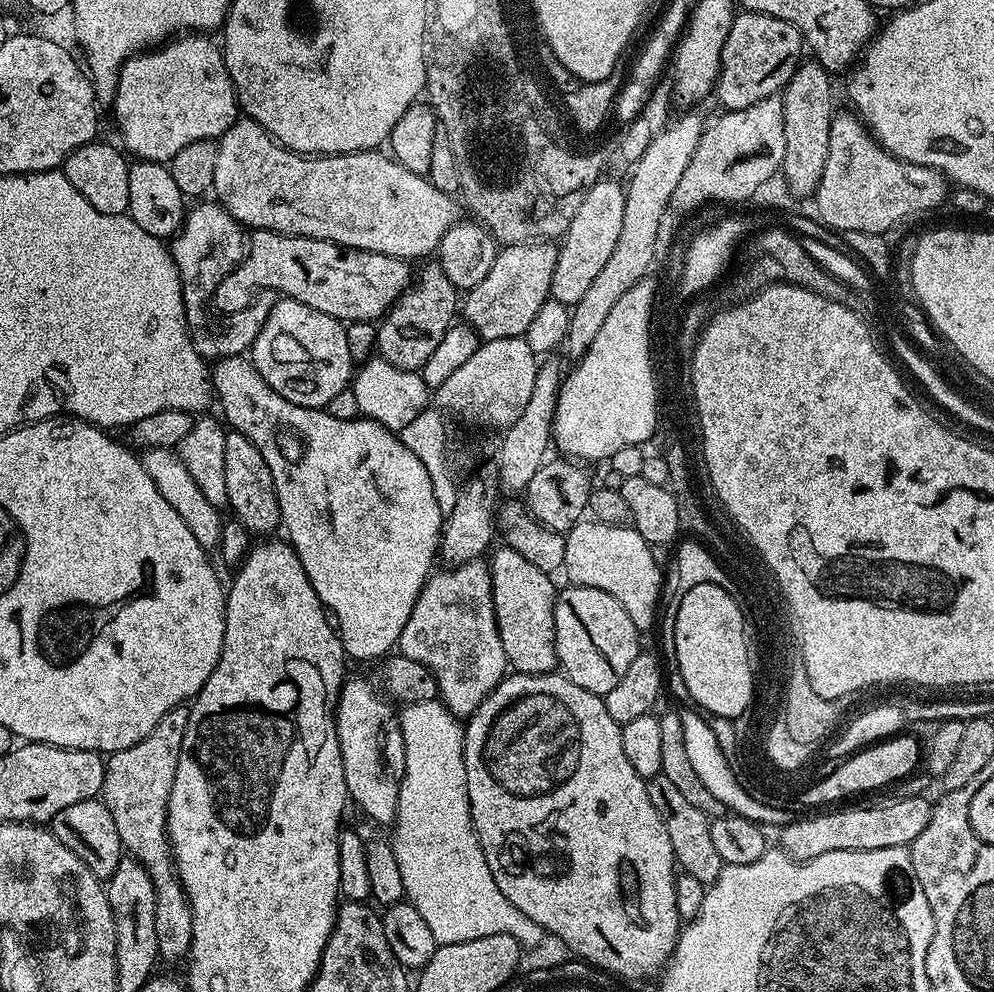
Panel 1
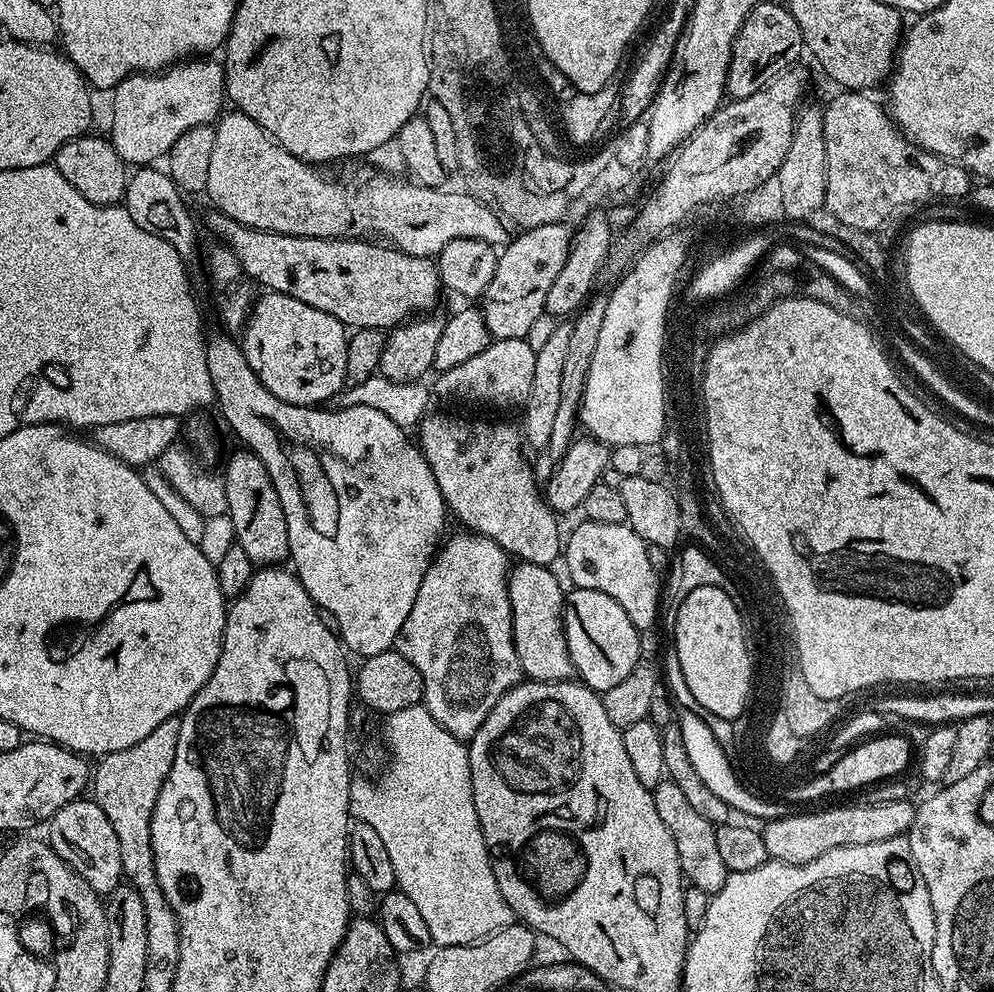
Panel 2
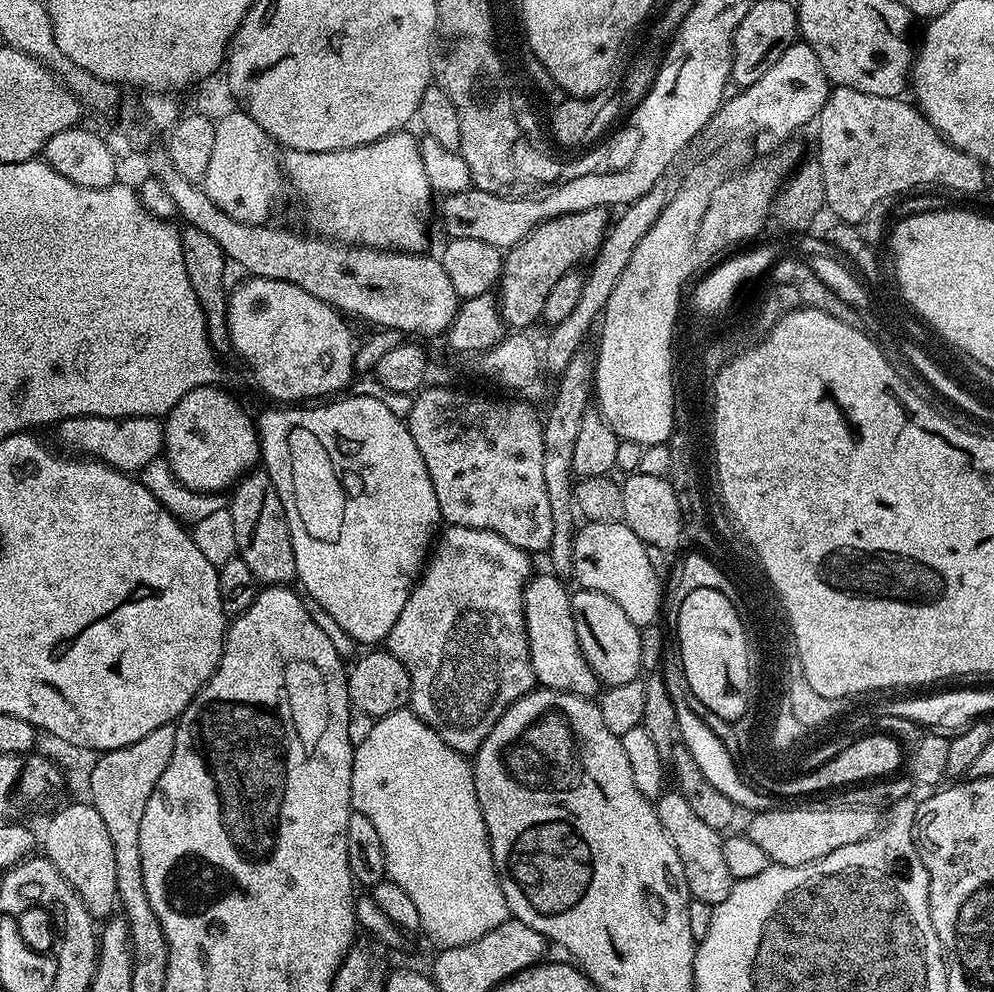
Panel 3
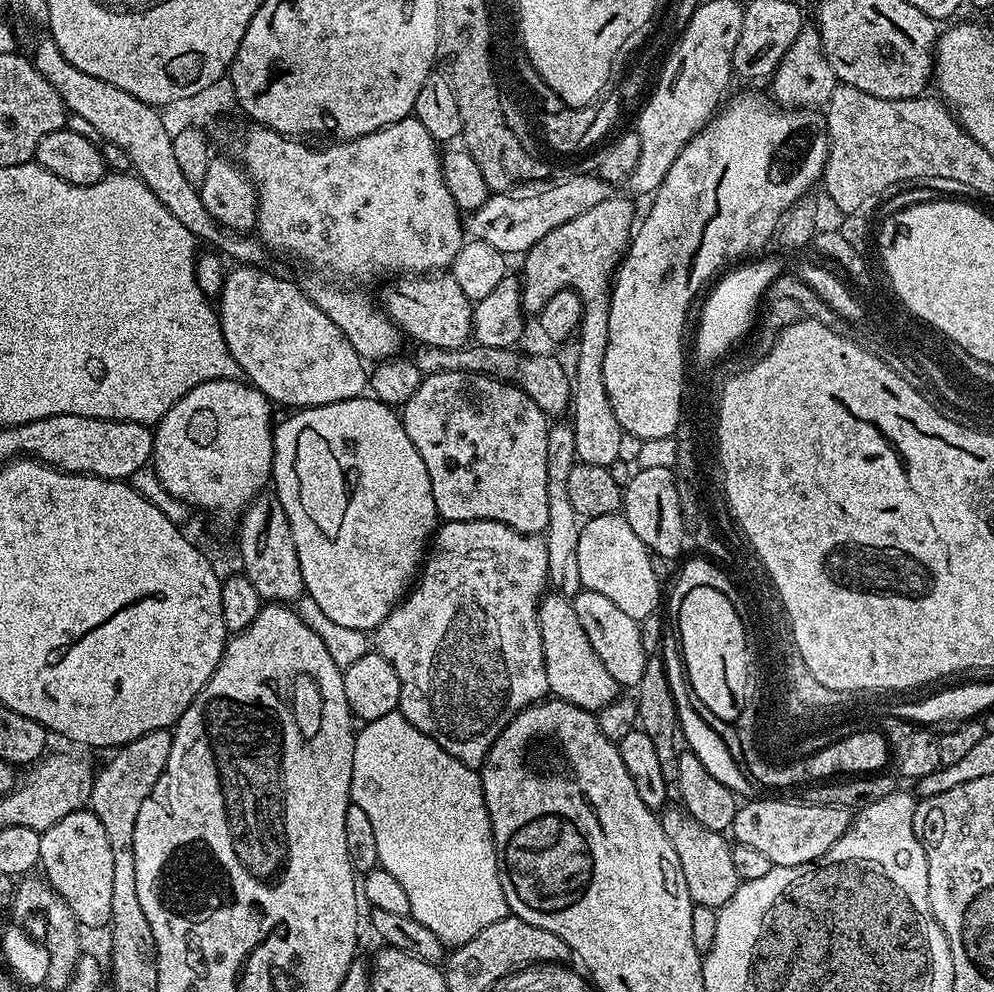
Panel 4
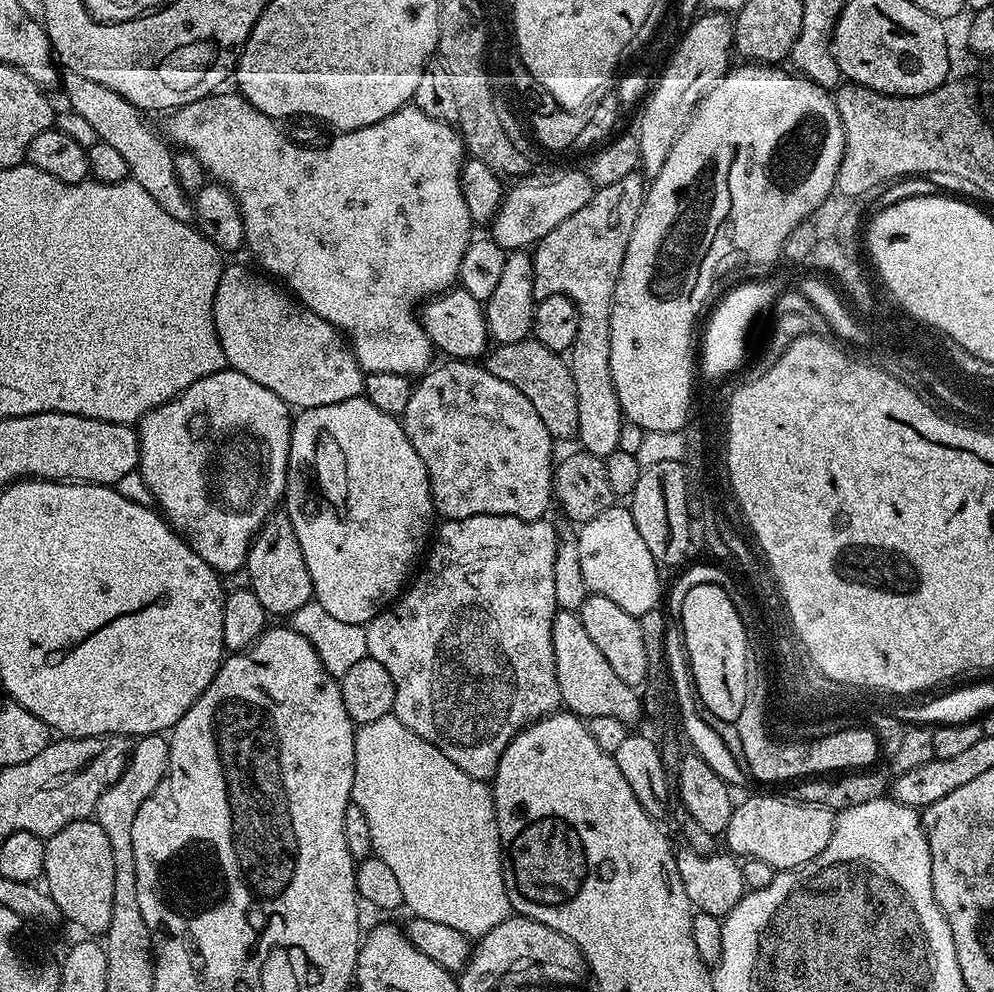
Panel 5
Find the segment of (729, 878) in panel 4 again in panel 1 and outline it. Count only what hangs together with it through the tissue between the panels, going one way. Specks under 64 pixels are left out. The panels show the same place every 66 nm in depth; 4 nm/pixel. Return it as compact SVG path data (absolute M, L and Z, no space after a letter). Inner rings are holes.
M664 775L653 776L647 781L650 803L658 810L658 818L666 826L666 834L670 834L670 846L676 855L679 871L690 878L698 878L705 886L713 884L718 874L724 869L722 858L718 858L718 850L710 838L710 817L698 806L694 806L670 783Z

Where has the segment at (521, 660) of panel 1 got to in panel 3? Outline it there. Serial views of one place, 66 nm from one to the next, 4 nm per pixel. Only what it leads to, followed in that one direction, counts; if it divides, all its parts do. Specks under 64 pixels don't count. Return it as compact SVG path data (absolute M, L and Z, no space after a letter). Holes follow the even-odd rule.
M555 574L548 576L533 575L524 588L523 610L526 622L528 645L530 646L531 668L536 675L536 683L542 688L553 688L579 696L595 697L601 691L600 680L586 662L582 646L578 646L578 630L574 630L572 617L572 598L569 589L564 589L561 577Z

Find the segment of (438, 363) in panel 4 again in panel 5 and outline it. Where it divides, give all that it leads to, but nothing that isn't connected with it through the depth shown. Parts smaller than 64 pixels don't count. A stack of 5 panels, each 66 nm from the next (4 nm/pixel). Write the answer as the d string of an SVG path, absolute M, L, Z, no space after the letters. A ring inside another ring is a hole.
M529 338L518 343L491 347L483 357L482 366L496 378L517 386L518 390L530 399L553 439L560 441L575 437L578 426L577 390L571 365L559 353L550 351L536 339Z

